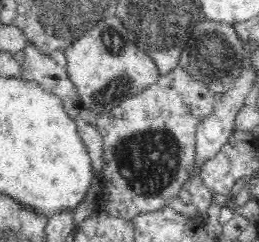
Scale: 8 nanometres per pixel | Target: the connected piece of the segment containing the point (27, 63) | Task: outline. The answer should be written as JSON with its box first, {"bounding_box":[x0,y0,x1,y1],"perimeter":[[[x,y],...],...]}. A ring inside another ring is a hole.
{"bounding_box":[20,42,76,96],"perimeter":[[[29,42],[24,52],[26,56],[21,66],[20,79],[34,81],[47,92],[63,96],[68,93],[68,89],[76,89],[67,75],[67,68],[62,68],[50,55],[37,51]]]}

